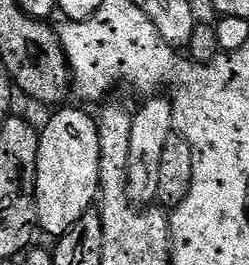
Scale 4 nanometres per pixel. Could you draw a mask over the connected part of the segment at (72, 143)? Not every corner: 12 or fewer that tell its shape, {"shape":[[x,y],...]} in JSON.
{"shape":[[97,119],[40,130],[36,220],[58,240],[100,193]]}

